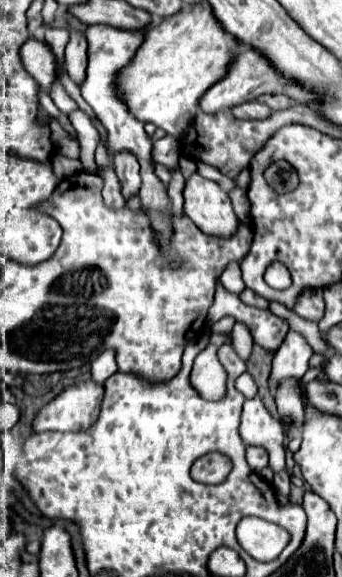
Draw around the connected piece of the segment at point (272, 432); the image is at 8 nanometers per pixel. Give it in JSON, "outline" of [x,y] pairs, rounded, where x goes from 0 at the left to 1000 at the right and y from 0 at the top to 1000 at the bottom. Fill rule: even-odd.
{"outline":[[[757,688],[722,692],[711,702],[699,754],[716,771],[763,771],[787,785],[787,809],[798,820],[833,813],[833,754],[822,730],[798,726]]]}

